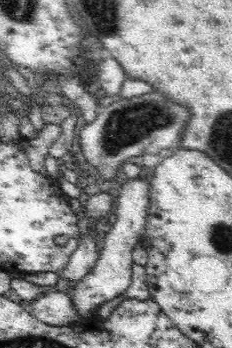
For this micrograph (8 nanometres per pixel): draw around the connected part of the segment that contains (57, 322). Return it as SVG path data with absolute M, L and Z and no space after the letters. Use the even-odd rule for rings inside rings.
M45 292L43 296L25 302L24 308L41 322L51 326L69 326L79 322L80 318L71 295L67 292Z

